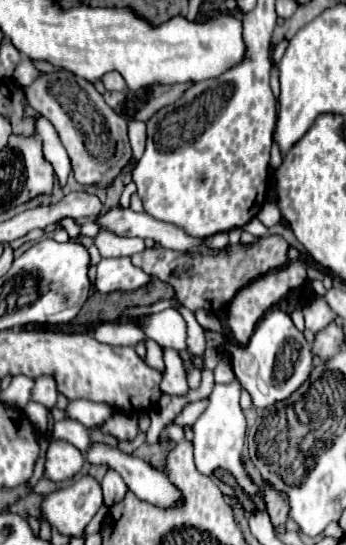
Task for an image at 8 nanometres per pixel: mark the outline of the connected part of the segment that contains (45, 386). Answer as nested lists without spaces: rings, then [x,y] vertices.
[[[37,377],[33,379],[33,393],[31,393],[31,399],[41,399],[41,393],[47,393],[47,399],[51,399],[51,395],[57,399],[57,387],[55,387],[55,381],[51,377]]]

